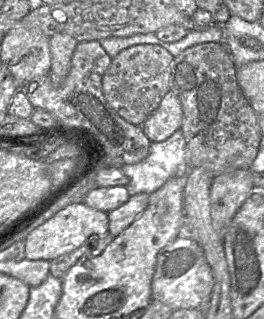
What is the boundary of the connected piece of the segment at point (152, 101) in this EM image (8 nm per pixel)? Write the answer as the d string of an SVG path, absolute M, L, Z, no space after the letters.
M139 44L118 53L102 78L102 91L110 107L129 123L142 126L171 88L173 59L169 51L155 44Z

